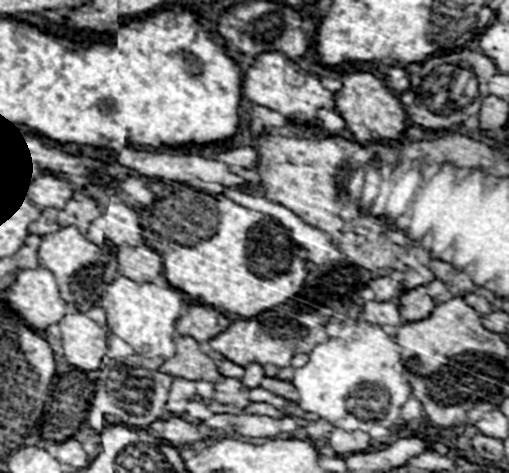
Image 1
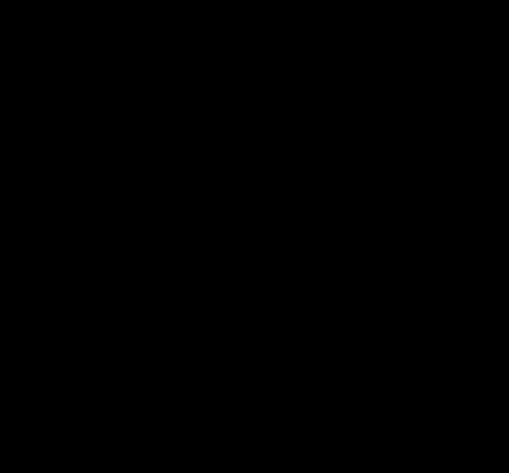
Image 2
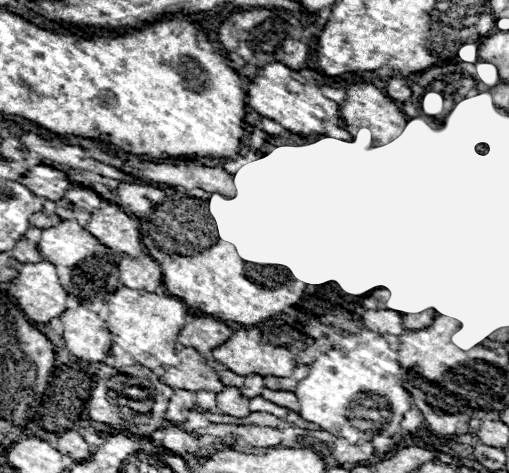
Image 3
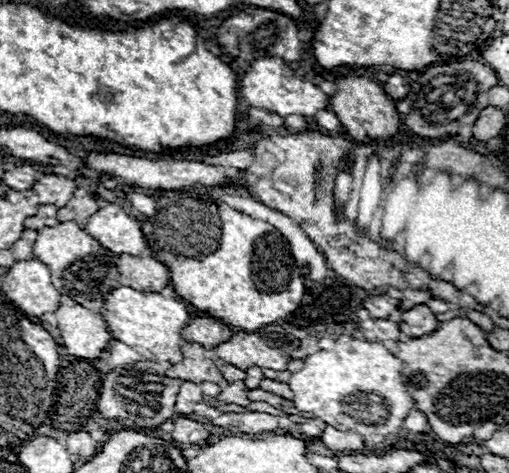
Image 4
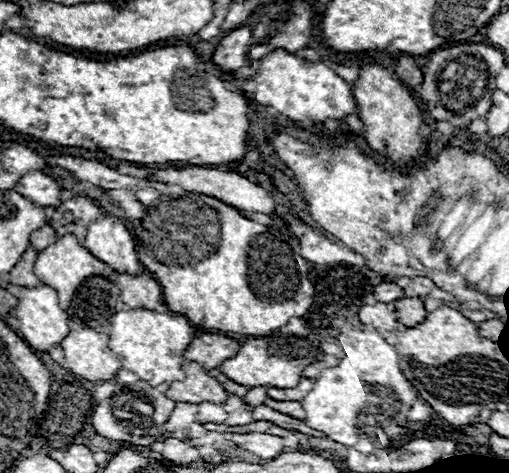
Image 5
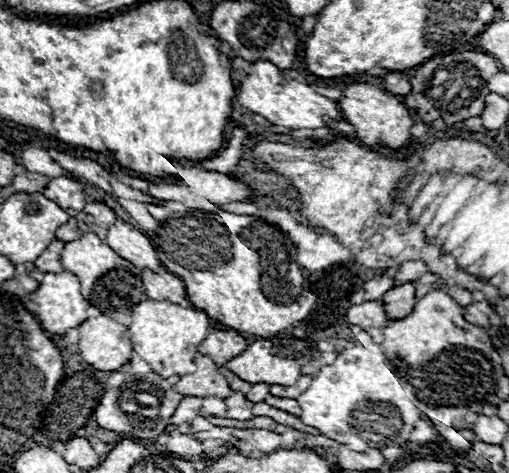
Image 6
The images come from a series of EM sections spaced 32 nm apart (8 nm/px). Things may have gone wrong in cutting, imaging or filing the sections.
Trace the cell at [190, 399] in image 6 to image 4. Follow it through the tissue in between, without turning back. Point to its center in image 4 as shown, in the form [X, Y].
[190, 394]

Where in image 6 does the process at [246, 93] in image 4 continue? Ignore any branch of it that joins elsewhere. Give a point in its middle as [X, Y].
[291, 104]

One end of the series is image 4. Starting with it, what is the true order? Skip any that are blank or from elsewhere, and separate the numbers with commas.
4, 1, 3, 6, 5

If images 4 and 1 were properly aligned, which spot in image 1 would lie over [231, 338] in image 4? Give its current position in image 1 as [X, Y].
[227, 327]

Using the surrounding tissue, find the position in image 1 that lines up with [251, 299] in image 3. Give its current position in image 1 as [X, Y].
[251, 290]

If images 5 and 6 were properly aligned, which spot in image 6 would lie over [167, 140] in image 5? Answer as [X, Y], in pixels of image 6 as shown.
[155, 127]

